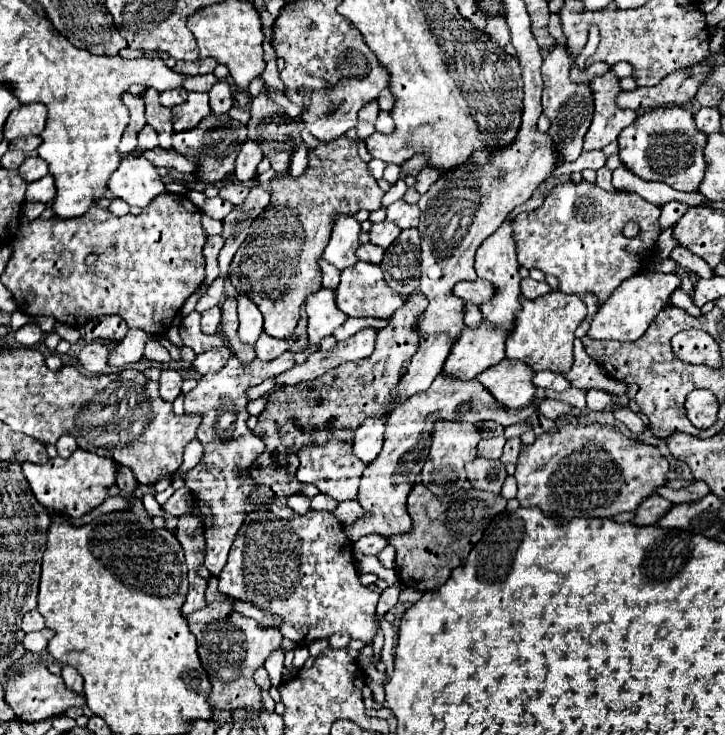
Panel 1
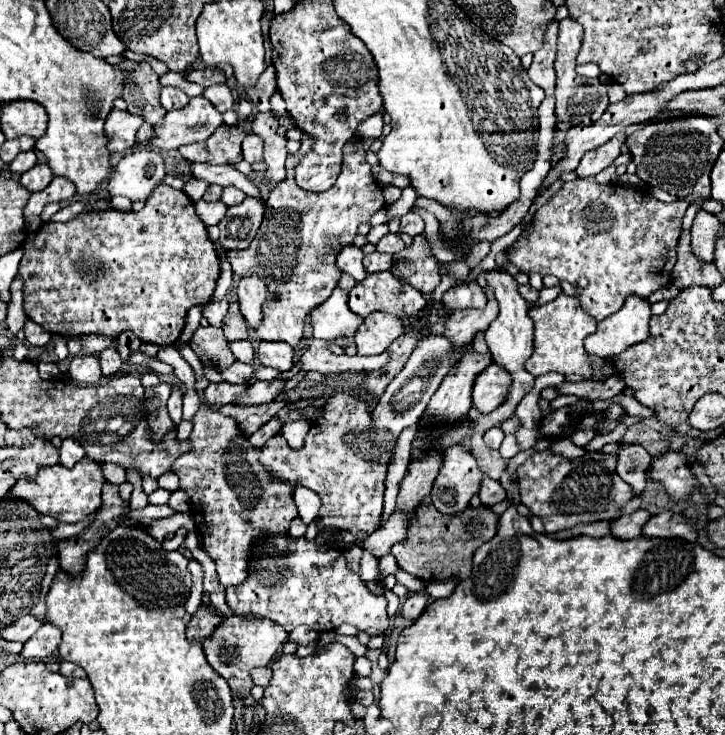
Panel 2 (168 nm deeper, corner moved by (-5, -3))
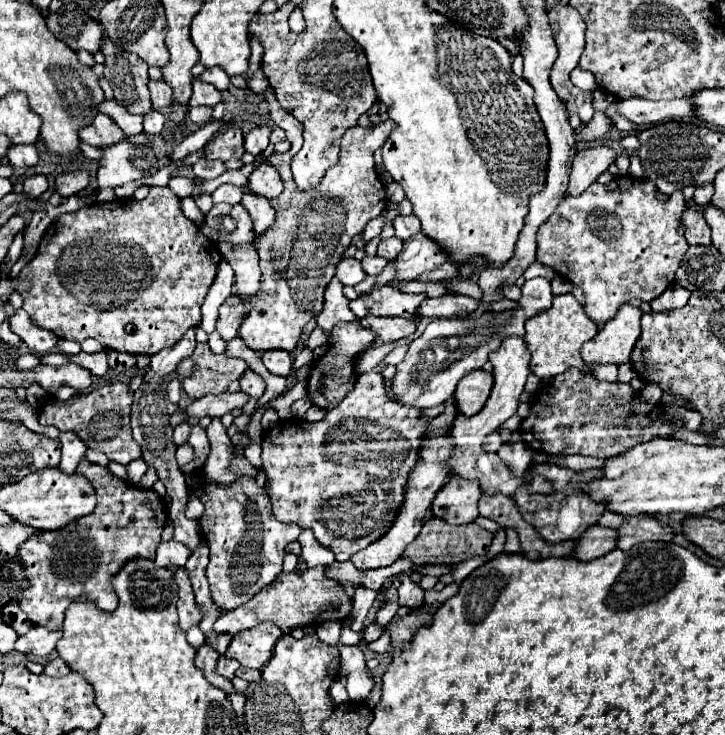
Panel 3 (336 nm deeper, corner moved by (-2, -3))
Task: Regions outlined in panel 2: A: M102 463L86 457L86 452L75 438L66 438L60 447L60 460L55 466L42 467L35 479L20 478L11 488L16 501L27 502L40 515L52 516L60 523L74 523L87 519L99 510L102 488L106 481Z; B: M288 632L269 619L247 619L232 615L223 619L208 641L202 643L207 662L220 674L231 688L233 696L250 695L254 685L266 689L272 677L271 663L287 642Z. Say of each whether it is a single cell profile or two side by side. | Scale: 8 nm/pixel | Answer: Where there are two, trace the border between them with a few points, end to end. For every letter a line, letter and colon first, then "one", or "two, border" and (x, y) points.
A: two, border (85, 457), (71, 467), (66, 467), (59, 463)
B: two, border (269, 665), (256, 666), (250, 670), (250, 678), (254, 684)

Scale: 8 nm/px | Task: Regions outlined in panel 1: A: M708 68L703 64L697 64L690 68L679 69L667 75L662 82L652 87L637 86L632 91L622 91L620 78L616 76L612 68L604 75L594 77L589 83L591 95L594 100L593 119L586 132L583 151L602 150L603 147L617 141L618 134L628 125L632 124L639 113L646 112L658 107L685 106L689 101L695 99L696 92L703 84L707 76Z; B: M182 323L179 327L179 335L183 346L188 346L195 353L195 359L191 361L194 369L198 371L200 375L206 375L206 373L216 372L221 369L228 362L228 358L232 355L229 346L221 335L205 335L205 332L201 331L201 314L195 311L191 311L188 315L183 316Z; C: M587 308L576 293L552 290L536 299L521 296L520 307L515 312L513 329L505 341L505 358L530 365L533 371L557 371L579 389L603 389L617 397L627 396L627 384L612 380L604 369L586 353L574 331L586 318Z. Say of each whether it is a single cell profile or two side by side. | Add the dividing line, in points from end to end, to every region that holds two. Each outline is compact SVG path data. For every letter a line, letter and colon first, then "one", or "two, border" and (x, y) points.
A: two, border (621, 90), (616, 96), (615, 102), (622, 108), (633, 108), (638, 113)
B: two, border (225, 345), (214, 346), (195, 354)
C: two, border (575, 338), (572, 341), (571, 367), (564, 374)

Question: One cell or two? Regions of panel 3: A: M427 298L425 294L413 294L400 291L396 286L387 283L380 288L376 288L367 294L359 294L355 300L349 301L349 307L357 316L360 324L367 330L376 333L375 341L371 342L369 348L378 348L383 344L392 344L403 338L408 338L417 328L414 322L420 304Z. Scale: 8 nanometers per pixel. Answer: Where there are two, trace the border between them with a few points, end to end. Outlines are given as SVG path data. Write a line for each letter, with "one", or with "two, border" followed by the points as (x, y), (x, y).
A: two, border (359, 319), (369, 314), (376, 316), (401, 316), (413, 319)

